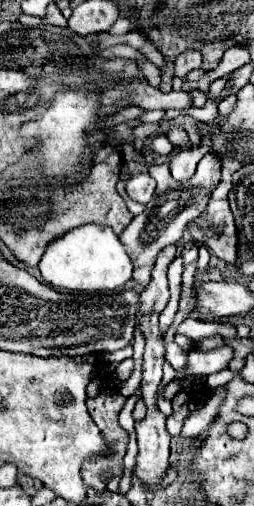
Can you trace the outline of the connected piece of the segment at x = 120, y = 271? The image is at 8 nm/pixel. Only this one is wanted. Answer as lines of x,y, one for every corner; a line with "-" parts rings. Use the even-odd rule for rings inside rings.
85,224
59,236
59,240
53,240
39,262
39,270
43,280
55,288
79,292
117,290
131,280
133,260
119,236
109,226

